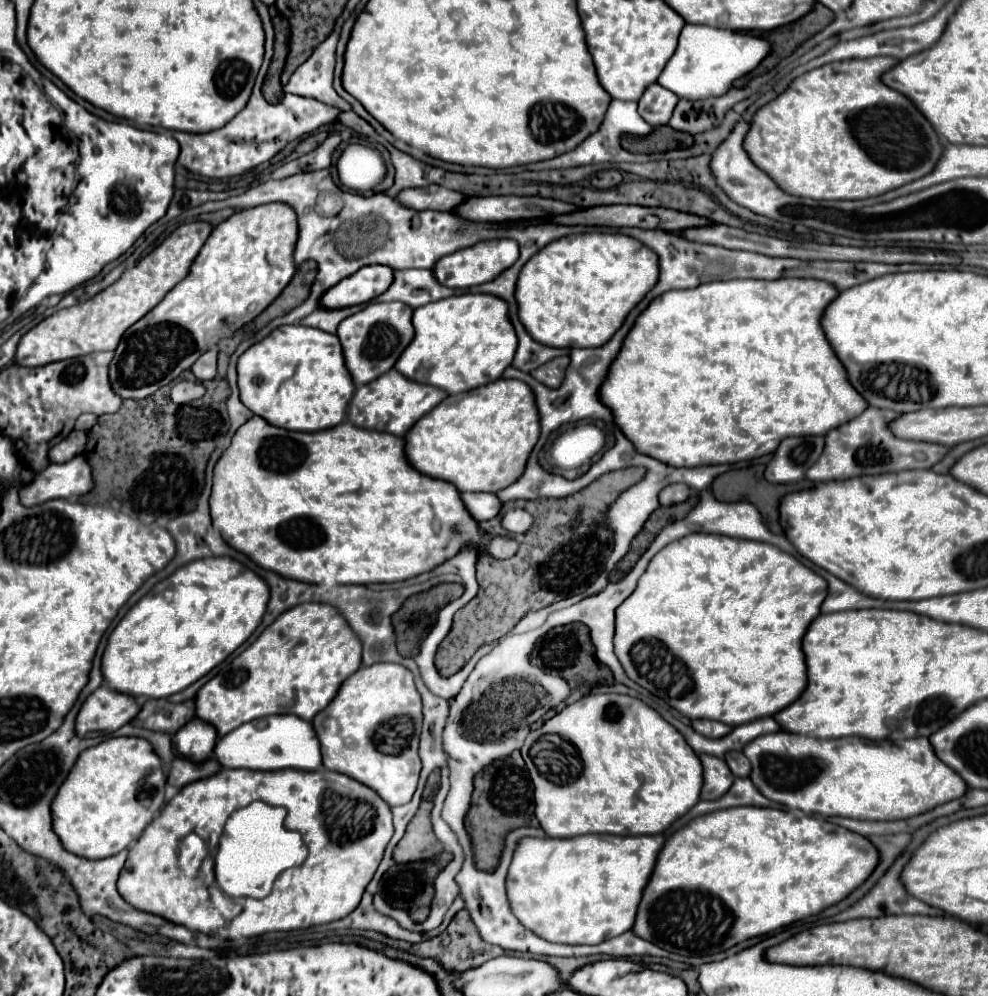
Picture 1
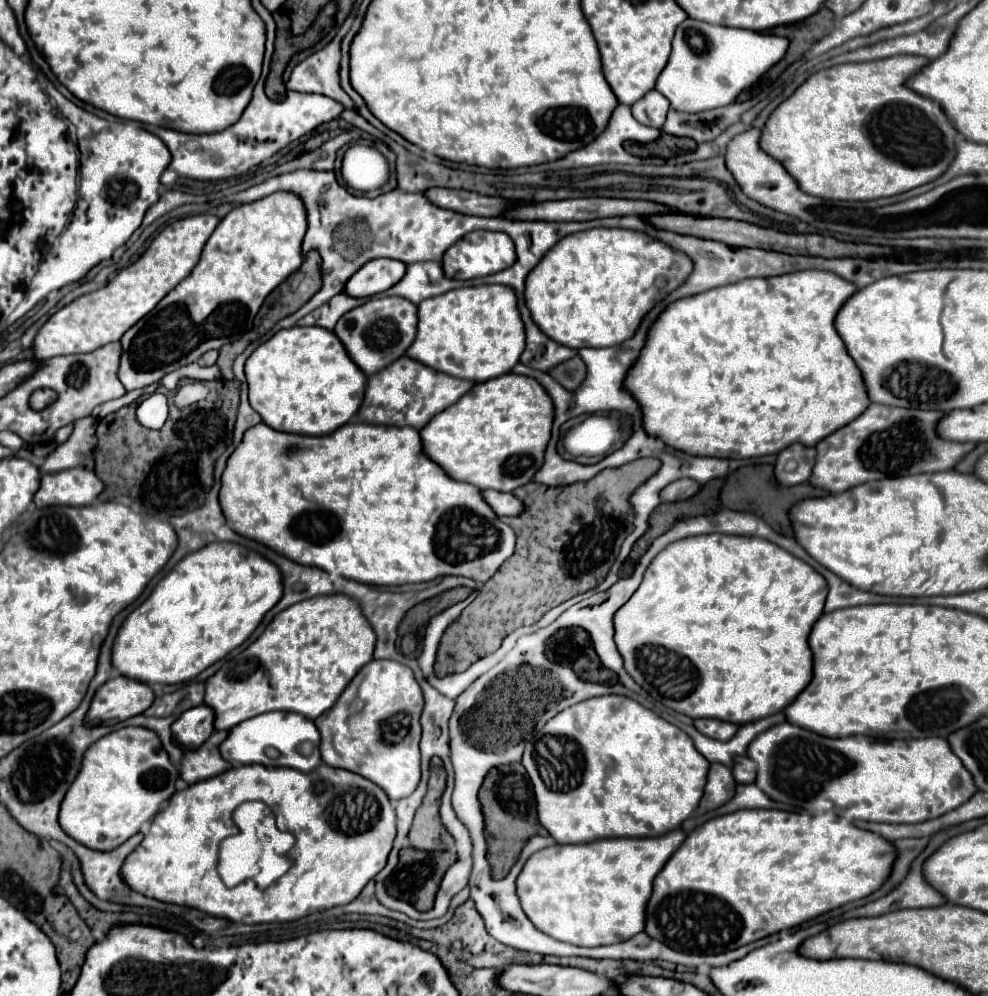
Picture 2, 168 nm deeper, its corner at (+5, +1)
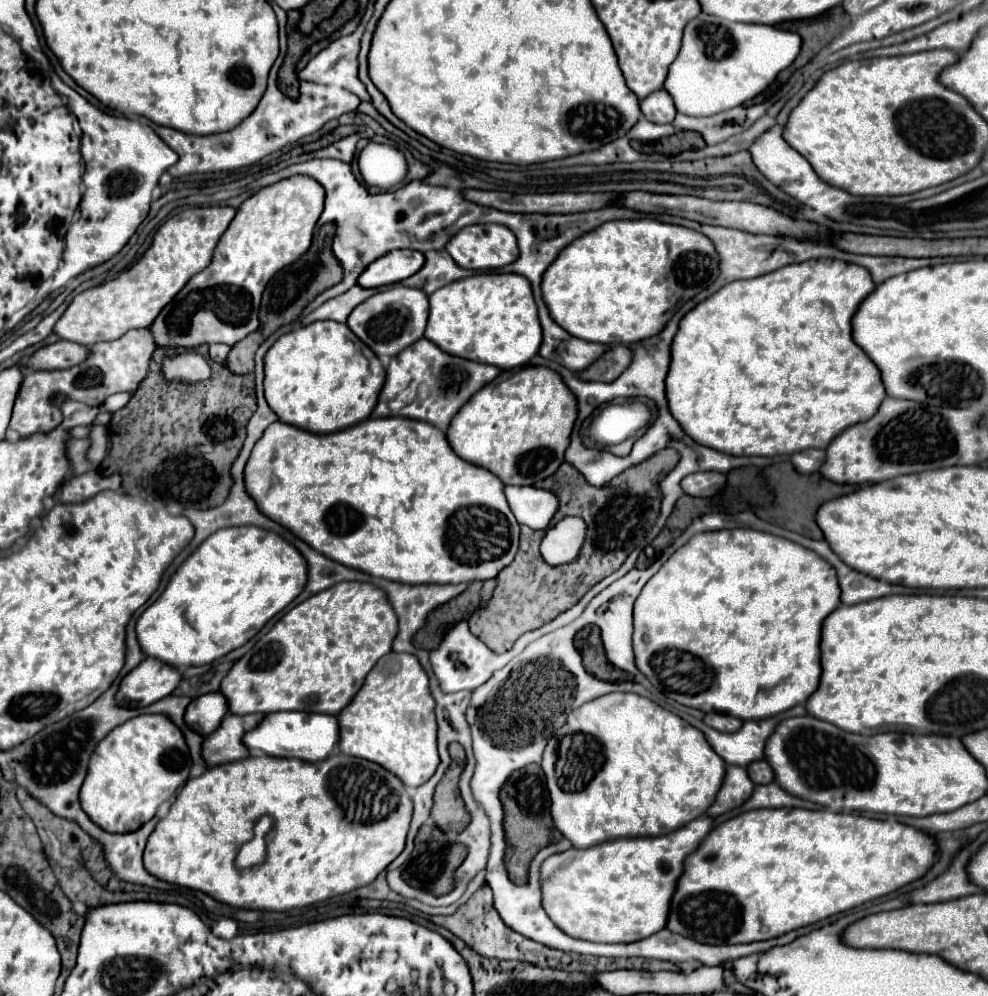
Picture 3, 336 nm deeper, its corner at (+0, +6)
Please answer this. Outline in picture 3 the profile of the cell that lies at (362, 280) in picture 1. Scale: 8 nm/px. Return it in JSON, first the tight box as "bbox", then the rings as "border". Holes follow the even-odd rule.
{"bbox":[359,249,423,287],"border":[[[401,249],[401,251],[391,251],[373,265],[365,269],[359,277],[361,287],[383,287],[383,285],[393,285],[399,283],[411,275],[415,275],[423,267],[423,253],[413,251],[413,249]]]}

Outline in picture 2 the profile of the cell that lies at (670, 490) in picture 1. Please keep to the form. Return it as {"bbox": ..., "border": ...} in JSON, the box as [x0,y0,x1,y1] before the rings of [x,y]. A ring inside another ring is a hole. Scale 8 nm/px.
{"bbox":[662,478,702,502],"border":[[[688,478],[676,480],[676,482],[668,484],[668,486],[662,490],[662,500],[670,500],[670,502],[674,502],[674,500],[688,500],[688,498],[692,498],[694,494],[698,494],[700,488],[702,488],[702,486],[700,486],[696,480],[688,480]]]}

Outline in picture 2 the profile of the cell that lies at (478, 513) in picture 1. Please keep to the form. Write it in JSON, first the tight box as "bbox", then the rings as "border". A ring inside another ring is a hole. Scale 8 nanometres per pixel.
{"bbox":[482,490,524,516],"border":[[[484,490],[482,494],[498,516],[520,516],[524,510],[524,504],[514,494],[504,494],[496,490]]]}

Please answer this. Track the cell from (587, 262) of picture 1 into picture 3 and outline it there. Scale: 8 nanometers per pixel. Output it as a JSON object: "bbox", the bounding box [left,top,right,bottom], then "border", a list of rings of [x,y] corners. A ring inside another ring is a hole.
{"bbox":[541,219,719,345],"border":[[[655,219],[609,221],[593,229],[593,233],[585,233],[581,241],[573,241],[557,255],[557,261],[545,271],[541,291],[553,321],[569,329],[573,337],[603,345],[627,345],[661,331],[671,317],[667,313],[681,299],[691,299],[717,279],[717,263],[719,257],[713,243],[693,229]]]}

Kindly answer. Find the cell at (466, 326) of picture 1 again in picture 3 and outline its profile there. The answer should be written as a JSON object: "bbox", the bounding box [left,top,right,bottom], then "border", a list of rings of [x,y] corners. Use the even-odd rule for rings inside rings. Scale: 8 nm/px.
{"bbox":[425,273,541,369],"border":[[[479,273],[473,277],[453,281],[437,289],[429,297],[429,305],[431,309],[429,309],[429,323],[425,329],[425,337],[449,355],[471,359],[477,363],[487,363],[499,369],[513,369],[527,365],[529,359],[539,351],[541,325],[533,301],[531,285],[525,277],[517,273]]]}

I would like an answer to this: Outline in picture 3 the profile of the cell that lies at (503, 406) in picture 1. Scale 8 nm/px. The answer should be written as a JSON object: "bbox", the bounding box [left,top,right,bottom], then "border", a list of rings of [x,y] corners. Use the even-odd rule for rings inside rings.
{"bbox":[447,367,577,485],"border":[[[519,367],[501,371],[491,383],[479,389],[451,419],[447,427],[447,441],[451,449],[465,459],[497,475],[503,485],[533,485],[553,475],[563,463],[563,453],[569,445],[569,435],[577,417],[573,393],[565,387],[561,377],[547,367]]]}

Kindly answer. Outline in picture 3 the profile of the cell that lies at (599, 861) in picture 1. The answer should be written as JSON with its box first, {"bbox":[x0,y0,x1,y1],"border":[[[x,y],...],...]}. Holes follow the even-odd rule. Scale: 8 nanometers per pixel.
{"bbox":[541,815,713,943],"border":[[[701,815],[661,837],[633,837],[605,841],[587,849],[567,849],[547,857],[541,873],[541,905],[549,919],[567,935],[595,943],[633,943],[667,923],[669,901],[681,873],[683,859],[711,831],[713,819]]]}

